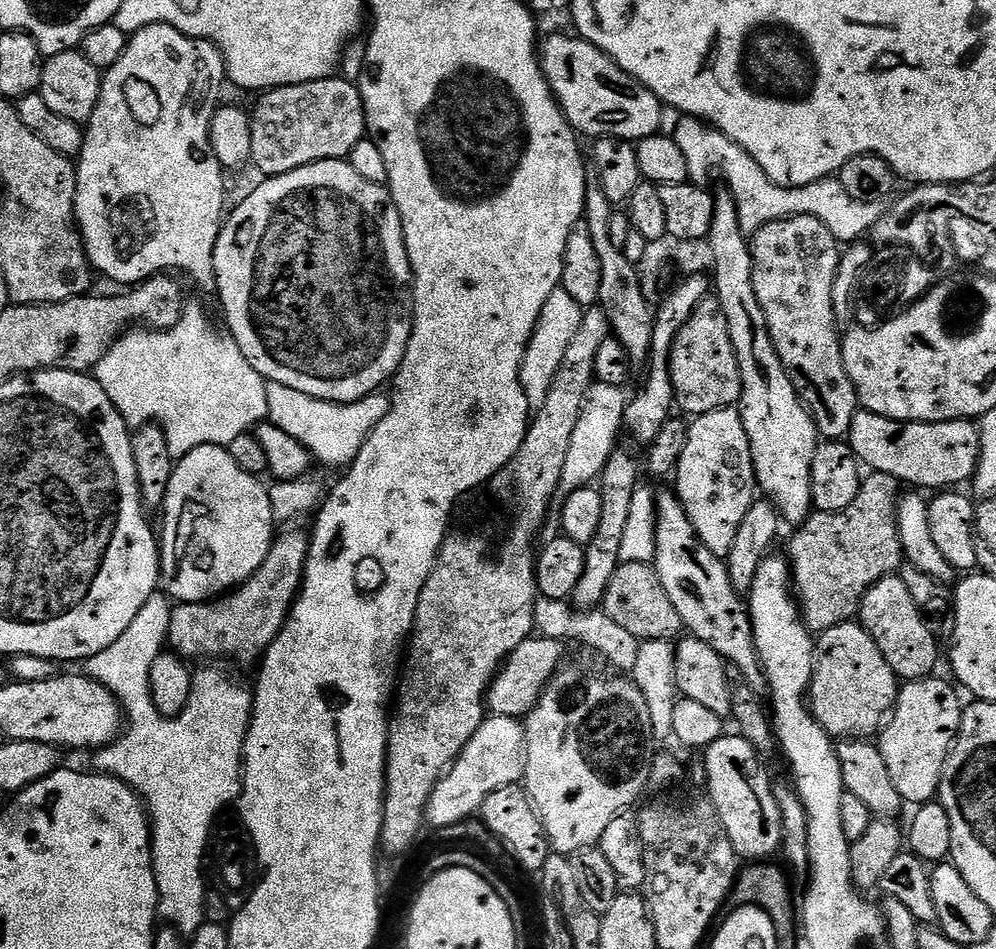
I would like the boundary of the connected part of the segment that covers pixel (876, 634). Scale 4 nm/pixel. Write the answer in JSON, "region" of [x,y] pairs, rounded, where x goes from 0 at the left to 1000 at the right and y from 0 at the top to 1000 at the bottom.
{"region":[[[903,605],[886,609],[863,632],[861,655],[882,677],[886,693],[894,698],[894,706],[905,718],[930,717],[937,711],[940,699],[944,695],[944,683],[940,680],[937,659],[924,646],[922,634],[914,626],[910,613]]]}

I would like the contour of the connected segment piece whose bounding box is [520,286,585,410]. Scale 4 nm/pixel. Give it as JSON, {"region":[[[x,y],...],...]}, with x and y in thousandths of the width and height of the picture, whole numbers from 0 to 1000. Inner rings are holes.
{"region":[[[565,301],[558,303],[556,310],[548,314],[548,322],[544,322],[544,331],[534,349],[529,367],[526,368],[526,380],[522,387],[522,401],[531,431],[540,431],[544,424],[548,424],[548,415],[552,415],[552,403],[556,403],[556,394],[560,394],[560,381],[564,381],[564,373],[568,373],[568,365],[572,356],[576,356],[586,330],[584,321],[576,318],[576,314],[568,310]]]}

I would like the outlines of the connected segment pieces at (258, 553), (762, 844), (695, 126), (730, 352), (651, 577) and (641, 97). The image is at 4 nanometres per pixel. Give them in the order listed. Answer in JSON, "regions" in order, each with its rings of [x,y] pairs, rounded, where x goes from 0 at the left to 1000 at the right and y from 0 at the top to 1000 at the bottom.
{"regions":[[[[220,468],[199,470],[195,474],[191,474],[191,478],[182,481],[176,486],[173,503],[171,504],[171,516],[167,516],[167,525],[165,526],[165,534],[163,536],[163,543],[165,543],[165,565],[163,561],[163,568],[160,570],[163,620],[174,633],[183,636],[204,636],[207,632],[215,632],[219,628],[232,624],[235,620],[240,620],[241,616],[248,613],[260,601],[263,592],[267,592],[267,584],[273,577],[275,568],[275,560],[273,561],[275,545],[273,542],[273,530],[269,524],[270,515],[268,513],[265,514],[265,508],[262,503],[243,495],[243,491],[239,491],[239,487],[235,487],[235,483],[229,477],[228,471]]],[[[728,773],[706,789],[705,797],[707,813],[711,817],[709,838],[719,850],[740,903],[747,908],[767,908],[778,903],[775,901],[783,898],[785,866],[777,826],[771,823],[763,793],[745,774]]],[[[684,121],[679,131],[677,145],[685,162],[689,162],[689,175],[691,184],[696,191],[707,192],[710,185],[718,181],[727,184],[730,201],[734,202],[741,219],[741,234],[749,247],[760,244],[765,238],[769,238],[778,232],[784,232],[790,228],[819,228],[821,234],[829,237],[829,242],[837,247],[837,251],[844,258],[850,259],[860,256],[871,244],[879,241],[884,233],[886,219],[884,215],[873,213],[861,213],[855,211],[849,200],[845,200],[845,192],[842,188],[818,190],[809,196],[800,198],[786,198],[784,194],[778,194],[774,188],[731,143],[727,143],[708,128],[699,125],[698,122]]],[[[711,311],[706,318],[693,331],[689,344],[681,350],[681,356],[675,366],[675,376],[671,383],[675,391],[675,409],[679,413],[678,429],[683,430],[692,439],[698,440],[705,436],[713,436],[717,432],[734,430],[742,427],[745,415],[745,394],[743,383],[737,369],[737,360],[733,356],[733,344],[729,344],[729,331],[725,331],[725,322],[719,317],[718,311]]],[[[622,593],[616,601],[616,609],[612,609],[612,617],[608,617],[604,644],[609,652],[620,655],[621,660],[631,664],[644,677],[650,674],[675,677],[688,665],[685,651],[681,651],[681,643],[677,643],[677,634],[673,634],[669,622],[665,622],[665,613],[655,594]]],[[[578,36],[573,37],[550,38],[547,42],[545,39],[540,51],[542,72],[546,76],[554,100],[558,102],[562,115],[566,117],[570,132],[583,144],[615,143],[616,145],[642,150],[649,146],[650,143],[660,142],[664,138],[663,125],[666,124],[668,118],[663,104],[649,91],[645,91],[645,86],[641,86],[633,78],[629,78],[629,74],[621,72],[606,54],[597,51],[591,42],[584,42]]]]}

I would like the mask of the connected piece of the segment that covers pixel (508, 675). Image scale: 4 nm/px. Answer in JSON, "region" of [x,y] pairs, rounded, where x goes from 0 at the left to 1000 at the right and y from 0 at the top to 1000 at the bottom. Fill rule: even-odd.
{"region":[[[531,672],[524,677],[505,697],[504,703],[490,726],[488,746],[495,754],[507,754],[522,759],[538,745],[547,723],[554,717],[559,704],[563,703],[567,680],[560,674]],[[563,694],[563,695],[562,695]]]}

